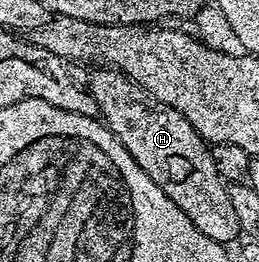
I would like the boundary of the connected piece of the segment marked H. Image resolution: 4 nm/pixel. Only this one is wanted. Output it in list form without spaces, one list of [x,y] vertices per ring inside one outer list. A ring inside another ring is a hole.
[[[97,66],[92,69],[87,83],[87,91],[95,98],[97,111],[106,128],[135,158],[135,162],[195,222],[202,234],[207,234],[215,242],[226,246],[236,236],[242,235],[239,217],[235,214],[235,206],[231,206],[231,198],[226,181],[215,170],[215,162],[209,153],[210,145],[198,134],[171,106],[159,102],[146,94],[134,80],[127,78],[122,72],[108,66]]]

